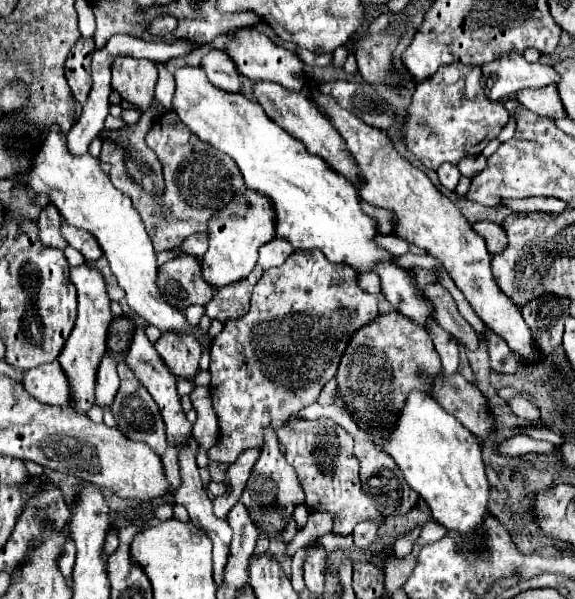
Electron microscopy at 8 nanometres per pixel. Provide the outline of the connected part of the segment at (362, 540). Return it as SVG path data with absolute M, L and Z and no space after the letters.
M366 520L366 522L360 522L360 524L356 524L356 528L354 528L354 532L352 532L352 538L354 538L354 544L358 546L358 548L368 548L372 542L374 542L374 538L378 536L378 522L376 520Z

